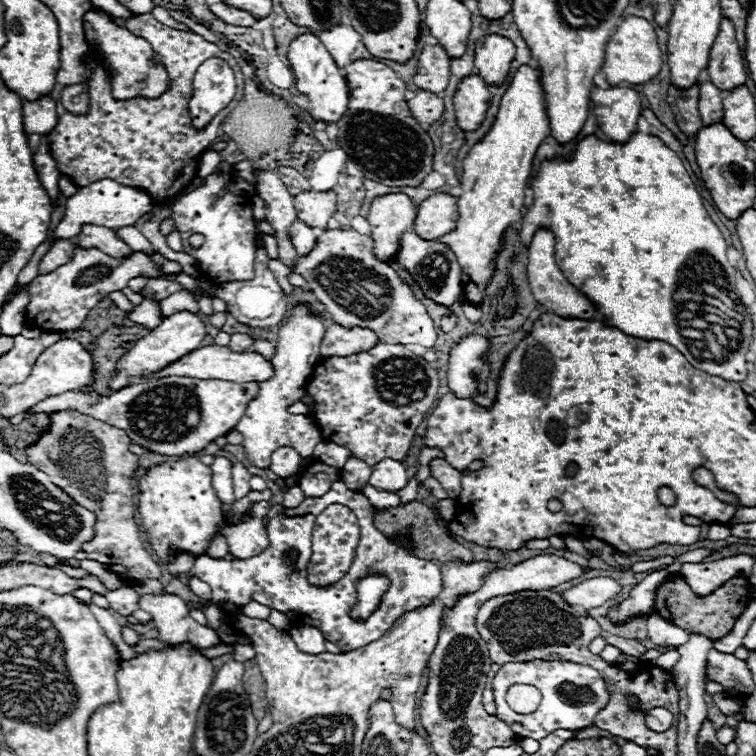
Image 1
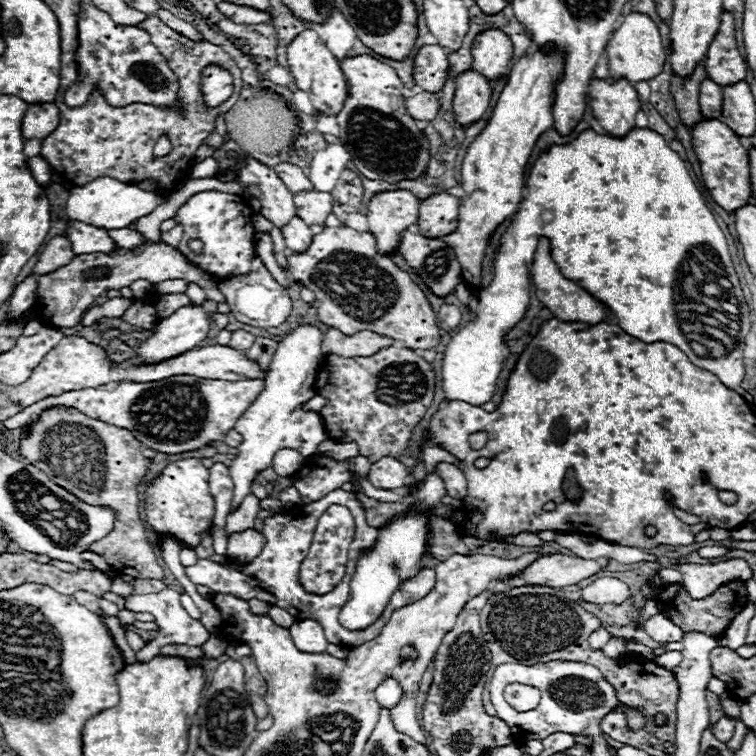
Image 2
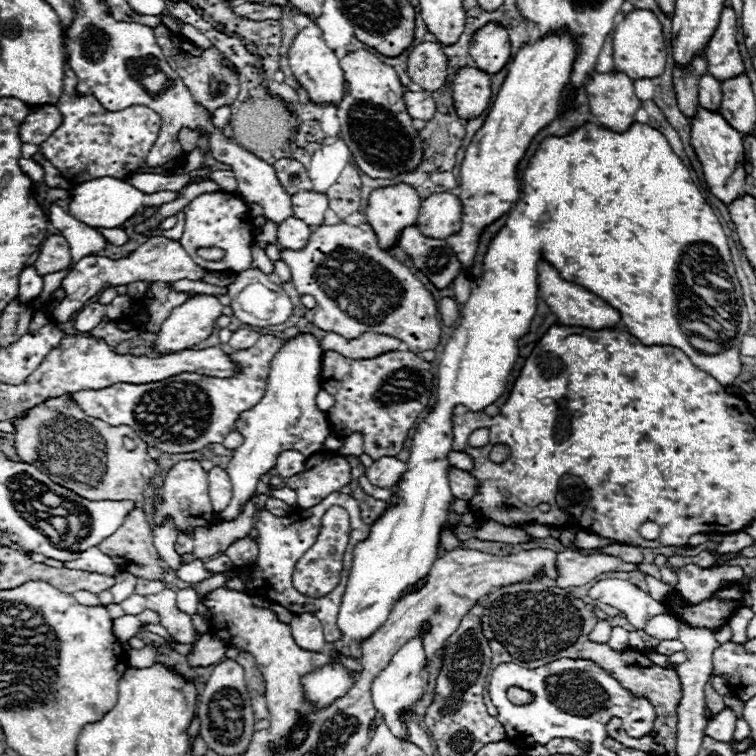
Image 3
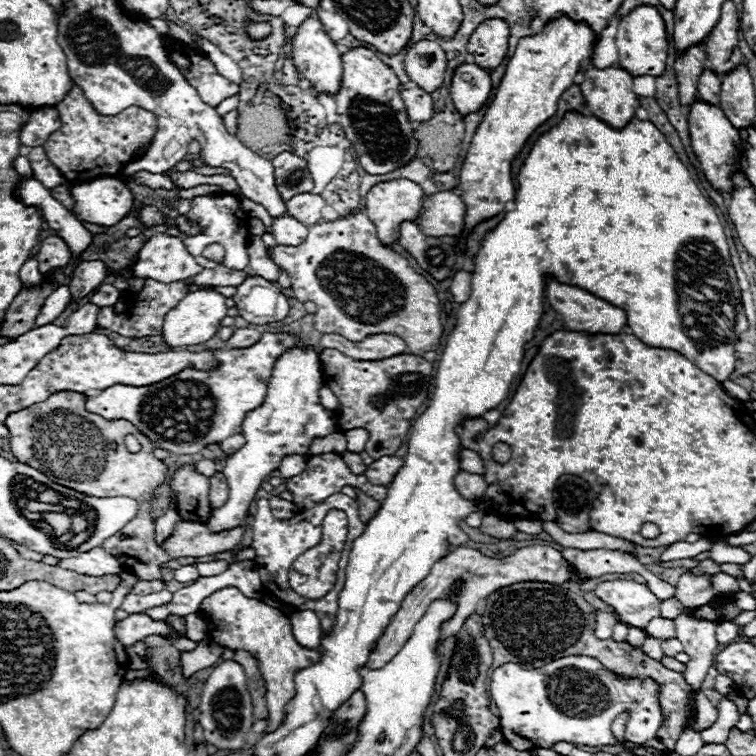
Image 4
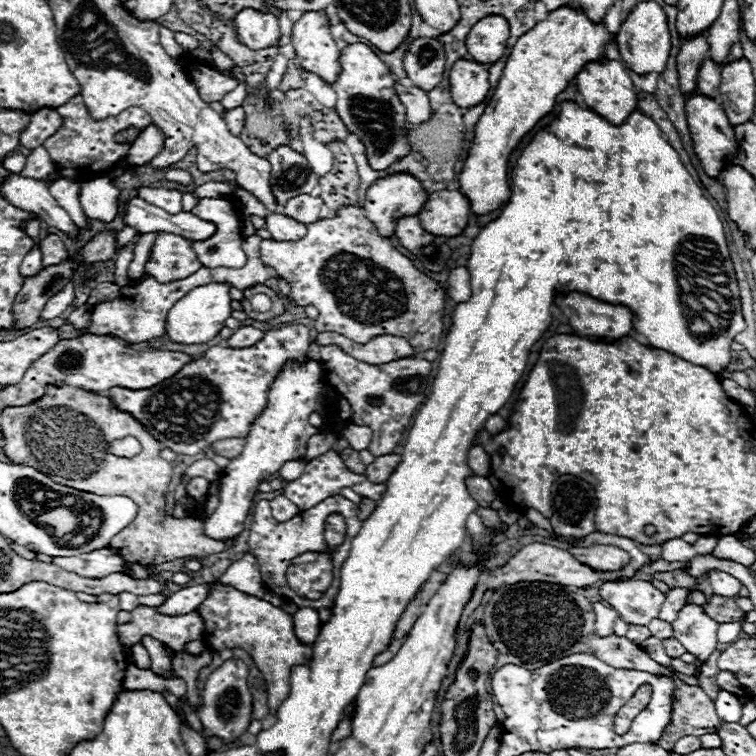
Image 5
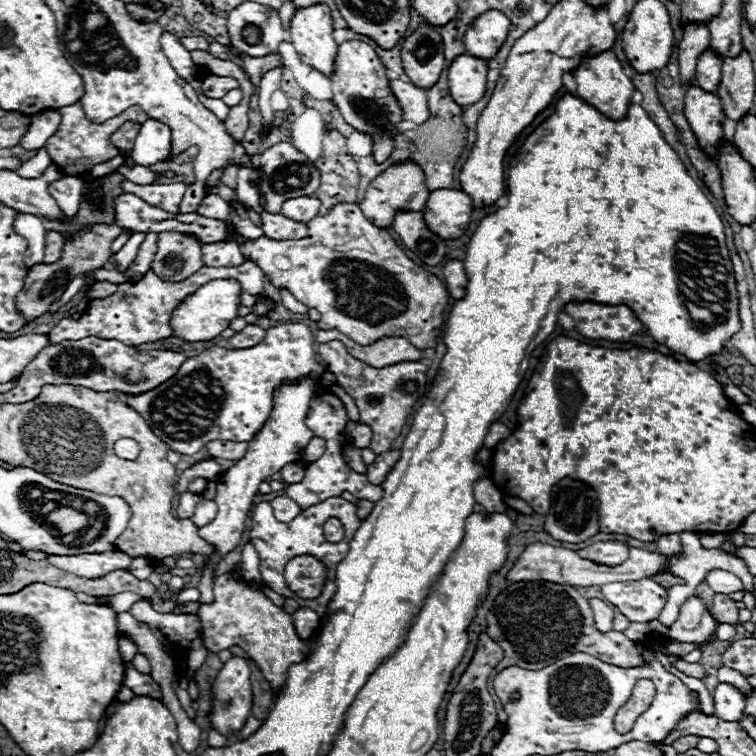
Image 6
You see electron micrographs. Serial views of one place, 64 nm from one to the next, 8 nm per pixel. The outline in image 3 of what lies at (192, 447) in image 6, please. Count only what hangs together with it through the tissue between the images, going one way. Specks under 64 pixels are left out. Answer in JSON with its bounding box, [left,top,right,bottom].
[72,334,284,454]

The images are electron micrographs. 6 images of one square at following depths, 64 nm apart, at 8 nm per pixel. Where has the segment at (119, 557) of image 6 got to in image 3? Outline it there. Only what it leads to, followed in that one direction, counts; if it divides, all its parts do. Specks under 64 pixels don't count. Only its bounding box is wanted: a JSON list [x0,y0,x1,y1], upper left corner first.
[64,546,120,576]

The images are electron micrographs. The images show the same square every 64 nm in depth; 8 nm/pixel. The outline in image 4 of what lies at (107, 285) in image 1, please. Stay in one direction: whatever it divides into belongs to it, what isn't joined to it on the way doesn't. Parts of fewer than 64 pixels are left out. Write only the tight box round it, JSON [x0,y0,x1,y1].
[68,234,202,300]

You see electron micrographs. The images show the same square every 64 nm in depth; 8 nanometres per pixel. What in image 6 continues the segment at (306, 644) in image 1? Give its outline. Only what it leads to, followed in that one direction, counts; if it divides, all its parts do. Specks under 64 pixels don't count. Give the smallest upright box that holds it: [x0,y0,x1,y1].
[292,608,320,640]

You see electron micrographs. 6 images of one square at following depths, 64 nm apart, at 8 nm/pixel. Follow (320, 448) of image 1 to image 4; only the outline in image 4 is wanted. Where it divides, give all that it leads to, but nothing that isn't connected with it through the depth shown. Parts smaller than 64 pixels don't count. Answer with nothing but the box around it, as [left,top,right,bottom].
[344,428,370,452]

